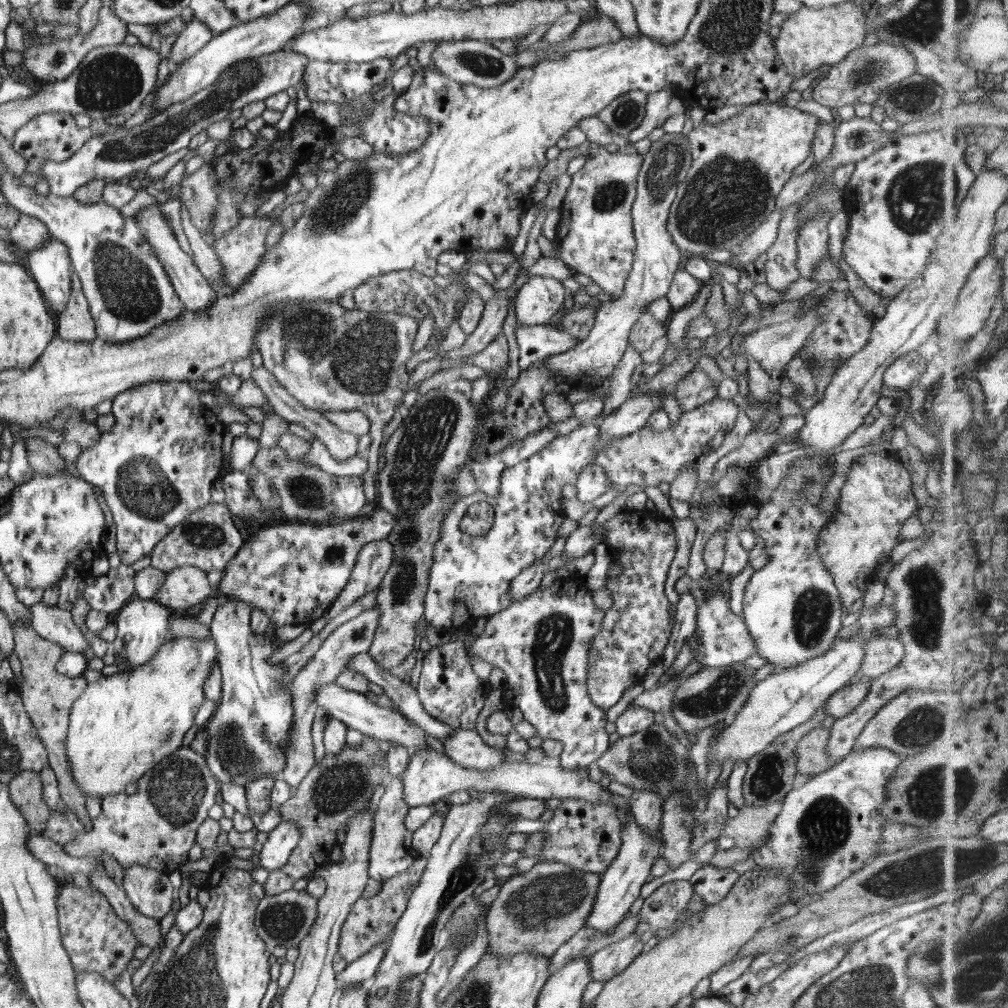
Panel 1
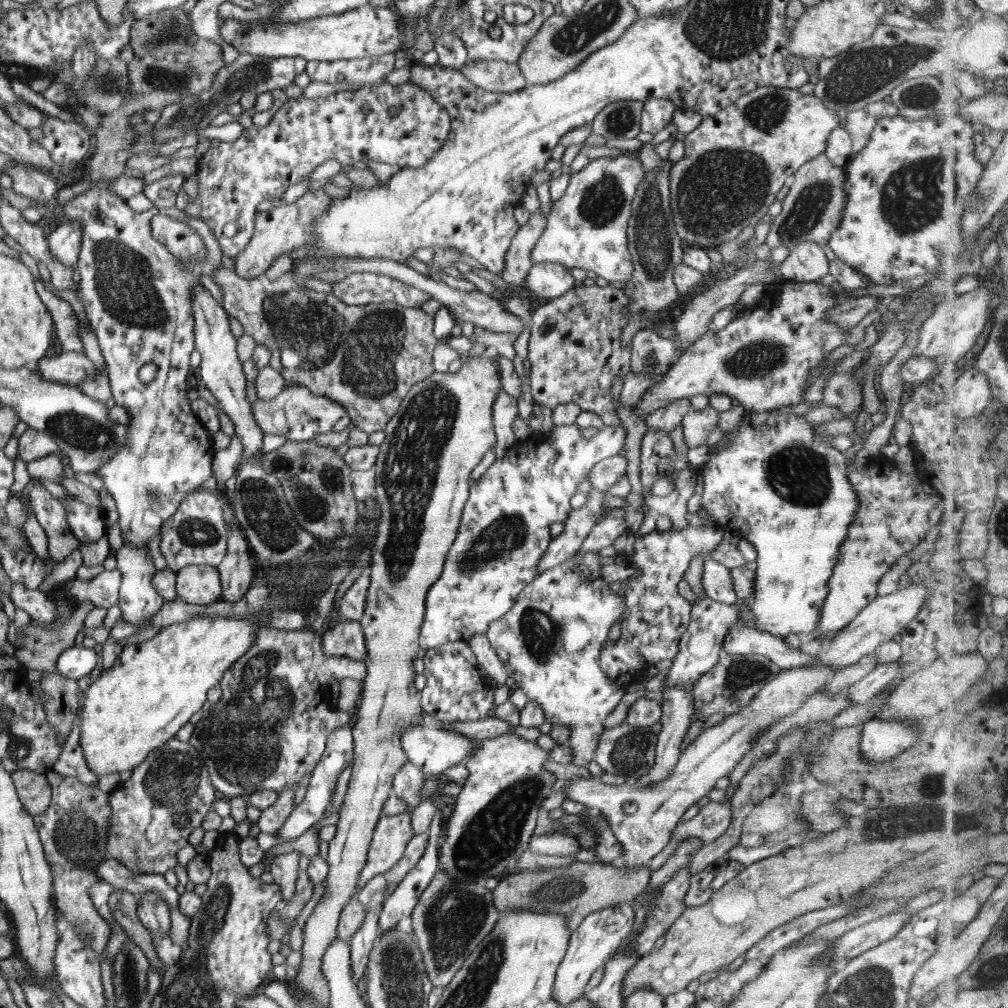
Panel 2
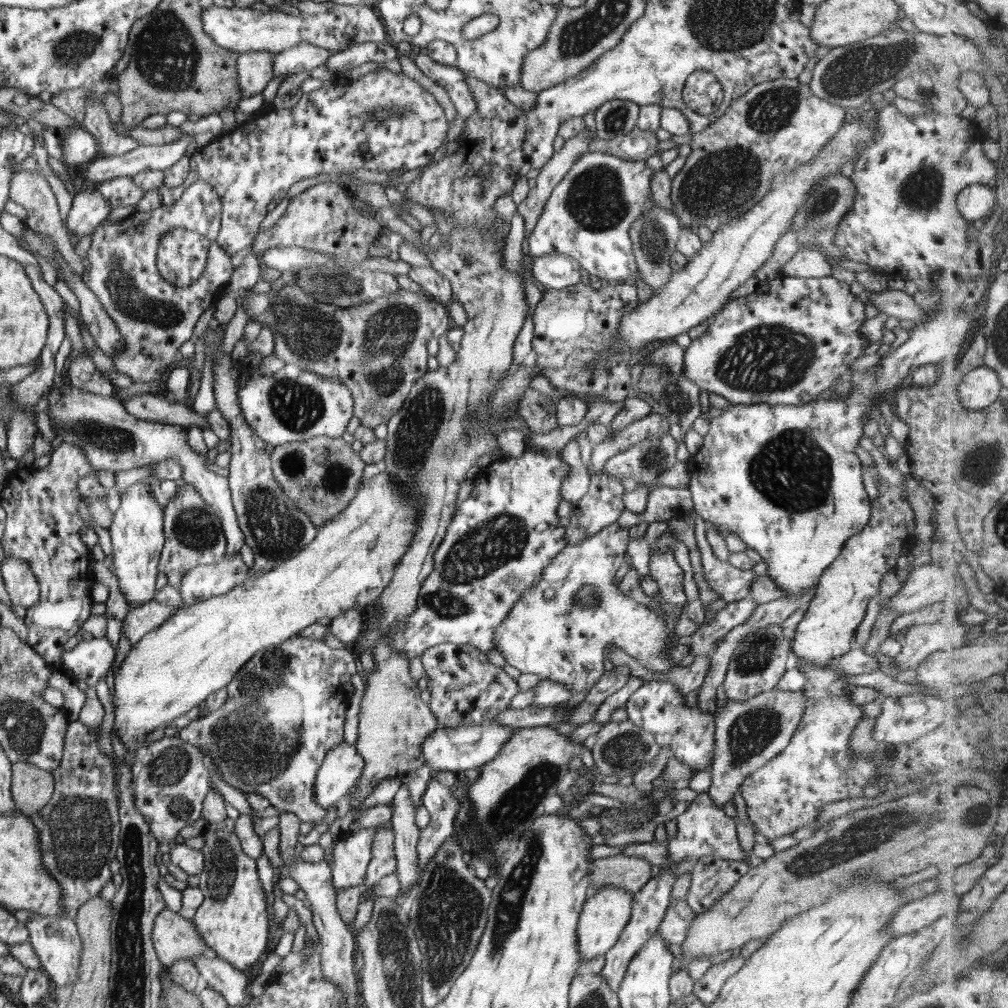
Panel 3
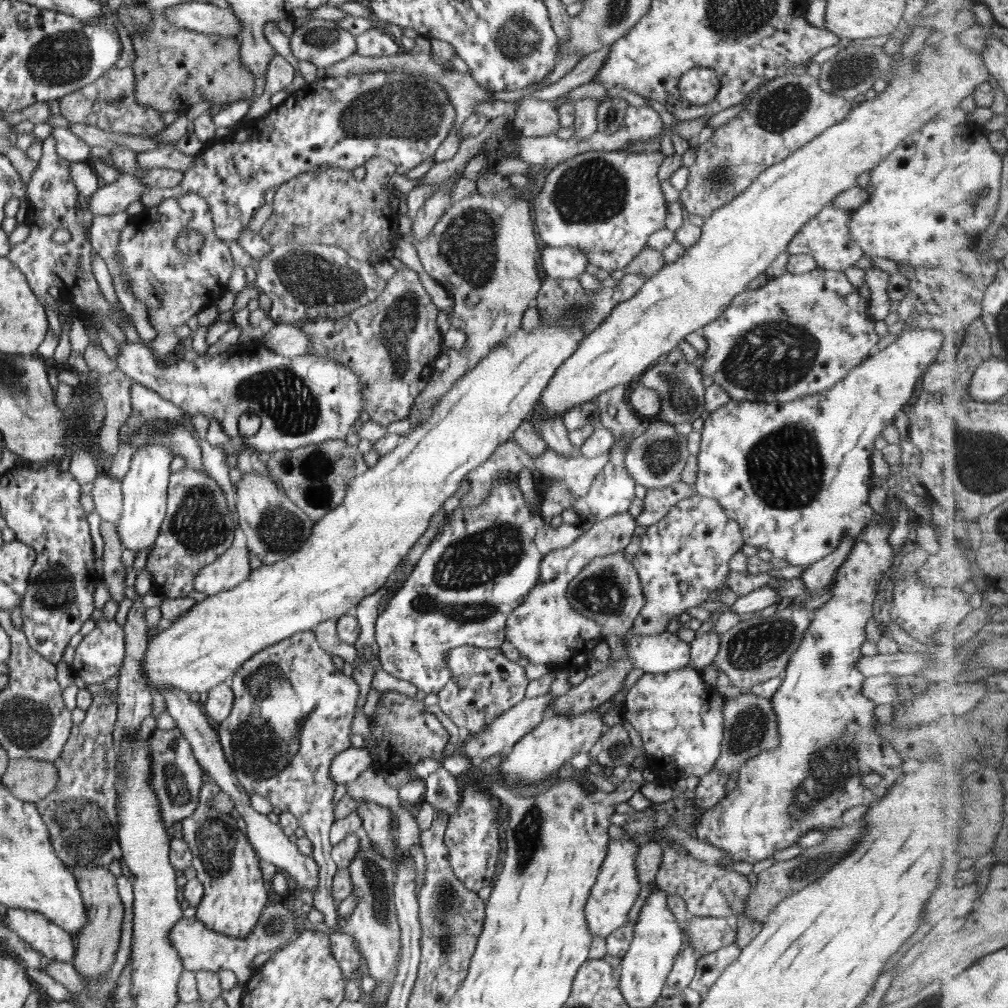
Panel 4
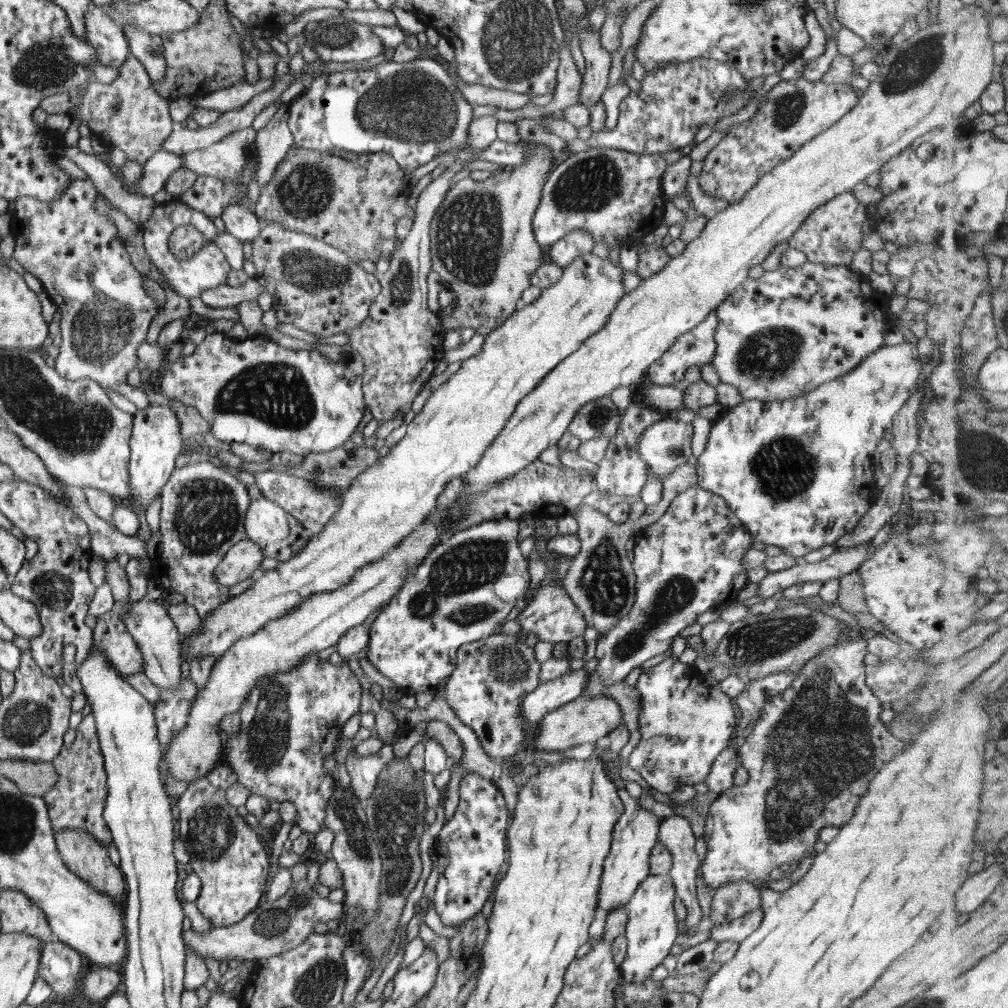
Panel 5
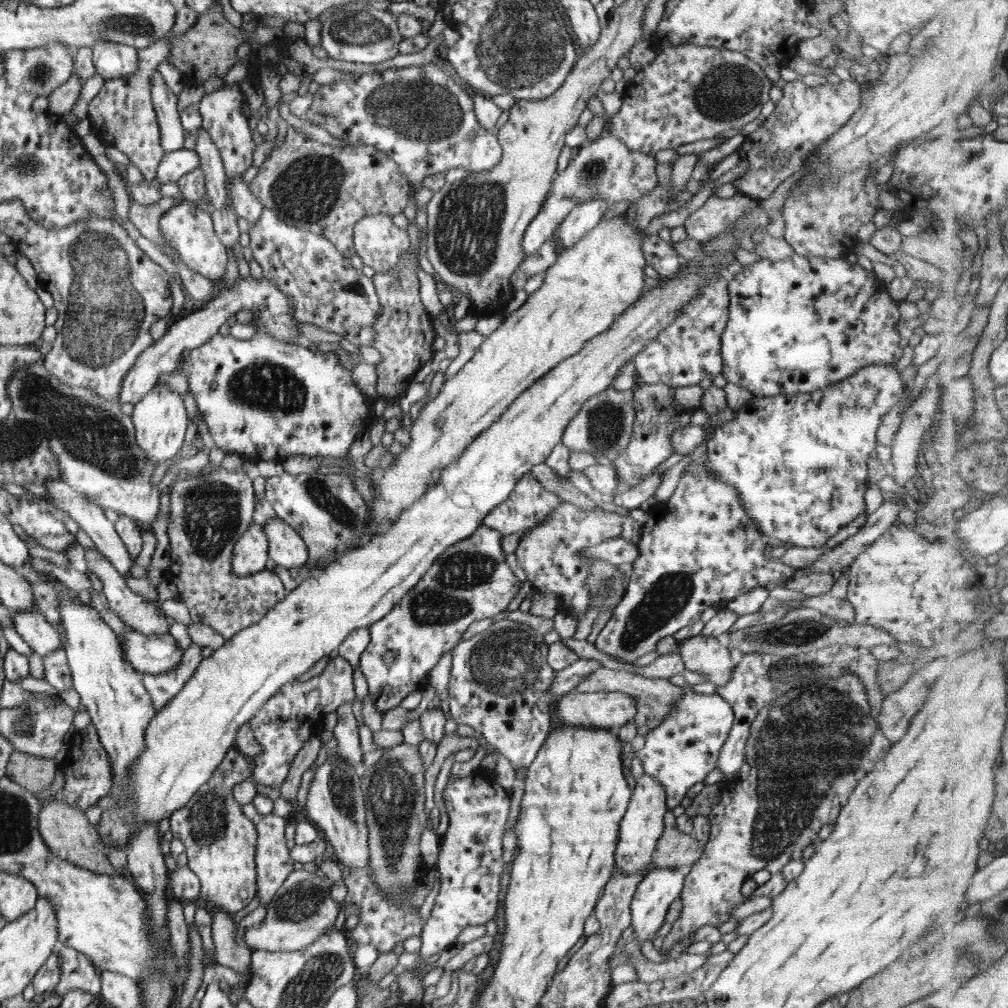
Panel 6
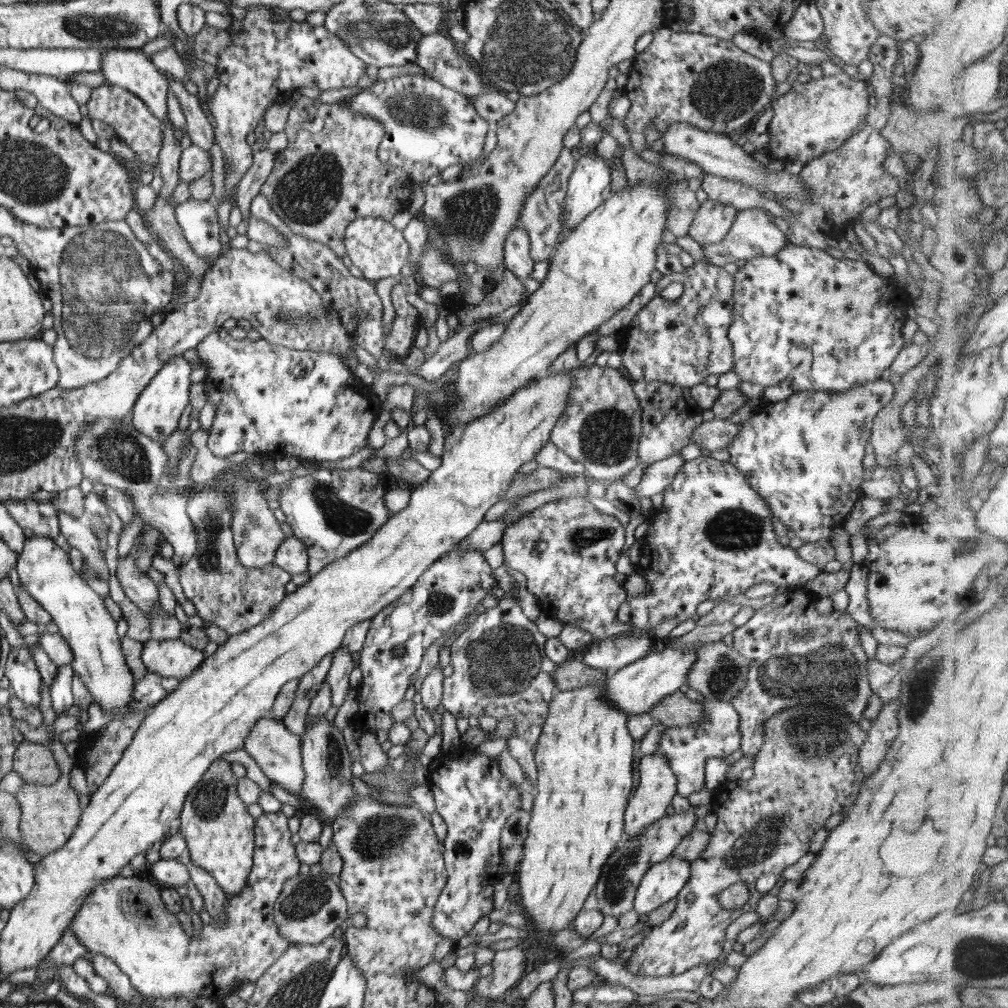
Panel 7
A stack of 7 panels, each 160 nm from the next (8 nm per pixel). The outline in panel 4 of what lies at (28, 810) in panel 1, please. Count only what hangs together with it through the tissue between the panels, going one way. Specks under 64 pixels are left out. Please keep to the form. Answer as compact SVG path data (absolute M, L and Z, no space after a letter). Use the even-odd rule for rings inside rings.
M9 759L1 781L20 800L38 803L55 789L59 776L53 763L36 759Z

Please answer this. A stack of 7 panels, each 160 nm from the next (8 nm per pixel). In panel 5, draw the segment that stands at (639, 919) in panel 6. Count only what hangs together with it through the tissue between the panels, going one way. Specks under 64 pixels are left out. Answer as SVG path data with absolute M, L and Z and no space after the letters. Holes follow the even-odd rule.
M649 874L634 891L628 901L628 923L625 929L627 942L626 959L619 965L619 971L623 981L628 984L646 982L651 978L652 971L662 964L663 960L671 952L676 938L679 936L678 920L673 908L675 898L675 884L673 878L668 875Z

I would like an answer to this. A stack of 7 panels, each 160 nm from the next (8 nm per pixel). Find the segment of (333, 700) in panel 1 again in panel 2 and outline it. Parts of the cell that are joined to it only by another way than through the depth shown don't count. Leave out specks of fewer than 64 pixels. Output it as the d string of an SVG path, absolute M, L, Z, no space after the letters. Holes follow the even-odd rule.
M424 714L423 724L407 728L402 733L401 745L408 760L425 774L441 774L451 766L463 764L479 746L480 741L468 738L458 731L442 729L443 727L442 721L435 719L430 714Z

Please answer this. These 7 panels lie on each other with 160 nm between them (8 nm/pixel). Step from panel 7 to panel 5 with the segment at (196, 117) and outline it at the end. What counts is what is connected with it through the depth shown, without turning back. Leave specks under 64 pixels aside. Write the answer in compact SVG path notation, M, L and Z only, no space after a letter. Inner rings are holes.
M227 204L222 211L221 218L226 226L226 231L232 234L239 243L254 243L260 234L262 221L254 212L249 213L243 205Z

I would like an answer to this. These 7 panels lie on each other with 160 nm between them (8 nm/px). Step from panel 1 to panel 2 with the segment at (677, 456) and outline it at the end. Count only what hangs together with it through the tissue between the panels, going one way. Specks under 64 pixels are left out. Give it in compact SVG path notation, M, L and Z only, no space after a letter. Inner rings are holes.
M587 282L580 287L574 287L568 292L565 292L562 296L558 298L553 298L546 303L536 304L532 309L532 326L531 326L531 335L528 341L528 358L530 360L532 368L530 371L530 380L531 380L531 394L534 400L534 403L539 405L546 405L548 408L553 408L559 404L566 403L576 403L582 411L592 411L601 416L603 420L603 426L624 426L623 422L618 418L618 415L615 411L615 406L612 403L612 382L614 378L619 376L624 379L629 372L631 372L631 356L632 356L632 347L622 346L622 329L627 325L627 306L629 306L629 298L625 295L625 290L623 288L614 288L610 285L606 287L600 287L594 283ZM711 406L702 411L688 410L684 416L685 442L689 447L699 447L706 444L712 429L718 427L719 410Z

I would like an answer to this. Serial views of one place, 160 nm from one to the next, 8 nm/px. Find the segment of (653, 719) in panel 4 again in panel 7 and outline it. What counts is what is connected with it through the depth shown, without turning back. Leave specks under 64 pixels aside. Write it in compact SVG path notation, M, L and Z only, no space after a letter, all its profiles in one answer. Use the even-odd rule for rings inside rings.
M702 700L705 722L700 726L668 727L658 743L658 750L668 758L677 778L677 793L688 797L705 788L704 765L706 758L725 758L741 748L741 726L738 712L732 702L722 700Z

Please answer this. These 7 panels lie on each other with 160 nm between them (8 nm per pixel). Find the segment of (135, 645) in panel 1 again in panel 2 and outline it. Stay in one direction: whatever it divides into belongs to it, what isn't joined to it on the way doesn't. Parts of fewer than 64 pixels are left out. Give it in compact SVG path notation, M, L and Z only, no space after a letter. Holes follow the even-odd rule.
M124 541L115 555L116 567L122 573L122 584L119 588L119 604L121 608L121 619L134 623L139 630L145 630L151 624L151 618L160 610L165 600L156 592L152 586L152 577L157 572L148 551L148 545L137 547L130 541Z

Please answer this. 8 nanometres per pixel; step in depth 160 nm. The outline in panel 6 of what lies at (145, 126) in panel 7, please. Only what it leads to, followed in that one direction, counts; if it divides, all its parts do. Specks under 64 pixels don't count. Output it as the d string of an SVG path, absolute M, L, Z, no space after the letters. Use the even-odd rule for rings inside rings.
M188 6L176 10L176 22L166 37L144 48L137 49L139 70L132 76L119 79L106 79L100 93L88 105L88 118L91 120L92 132L100 138L102 143L111 145L120 152L127 154L132 163L140 169L144 179L152 181L157 173L158 165L165 155L161 145L161 134L157 121L154 104L151 100L151 78L157 71L157 66L169 58L171 43L196 23L198 13Z

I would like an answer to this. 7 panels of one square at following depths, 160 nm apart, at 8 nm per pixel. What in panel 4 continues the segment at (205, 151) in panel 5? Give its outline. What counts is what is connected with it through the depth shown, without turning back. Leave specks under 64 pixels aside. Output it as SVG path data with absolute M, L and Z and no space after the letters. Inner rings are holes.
M164 145L148 152L137 153L139 167L142 169L171 168L185 171L199 161L198 154L186 155L178 151L174 145Z

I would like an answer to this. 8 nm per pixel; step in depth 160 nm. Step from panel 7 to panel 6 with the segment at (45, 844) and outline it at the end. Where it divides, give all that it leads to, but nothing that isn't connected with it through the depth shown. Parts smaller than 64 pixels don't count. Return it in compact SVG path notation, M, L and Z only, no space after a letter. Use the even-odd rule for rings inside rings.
M58 799L42 802L38 824L45 843L57 857L92 872L115 875L108 855L103 854L103 844L99 841L96 827L88 821L85 812L77 804Z

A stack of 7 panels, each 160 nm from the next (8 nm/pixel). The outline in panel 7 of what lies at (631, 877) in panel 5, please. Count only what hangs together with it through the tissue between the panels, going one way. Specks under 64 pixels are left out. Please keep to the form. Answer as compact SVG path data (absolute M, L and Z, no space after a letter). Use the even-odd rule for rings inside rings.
M656 749L652 754L644 755L638 764L638 787L628 801L625 810L625 838L636 838L638 833L645 831L645 828L666 815L666 808L670 806L672 797L677 793L677 778L670 766L668 758L662 751Z

